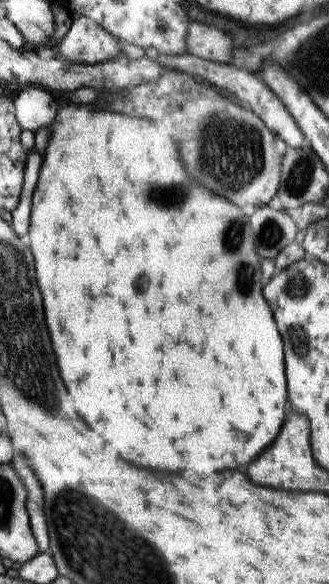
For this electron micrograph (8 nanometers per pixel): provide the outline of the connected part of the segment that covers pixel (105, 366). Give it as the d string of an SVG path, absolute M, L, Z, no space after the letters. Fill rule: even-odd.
M60 101L55 122L45 148L39 169L38 181L32 192L29 232L26 241L30 243L38 285L44 299L46 325L58 353L58 369L68 393L76 399L78 415L96 431L96 409L98 409L98 433L106 439L104 443L116 451L118 457L132 465L170 471L196 483L204 477L214 477L222 469L242 469L254 461L266 449L282 421L286 417L286 373L284 373L284 351L282 337L278 335L272 311L262 297L261 257L255 248L253 229L249 217L242 208L225 197L214 195L196 181L184 169L178 153L176 139L166 131L162 120L152 121L114 110L107 110L94 104L72 104Z

